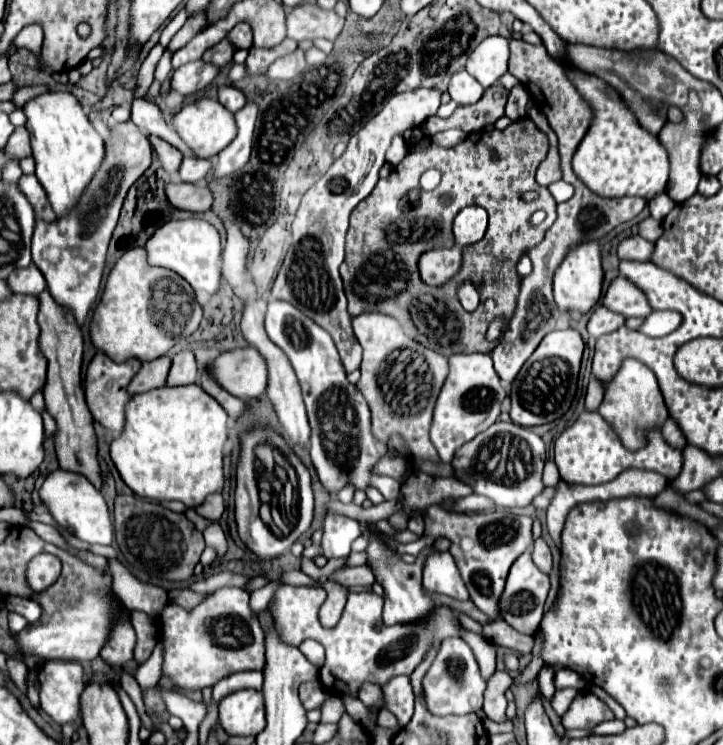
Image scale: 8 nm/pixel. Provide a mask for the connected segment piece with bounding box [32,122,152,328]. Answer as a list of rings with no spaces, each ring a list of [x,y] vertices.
[[[132,122],[114,126],[110,140],[106,142],[106,158],[94,176],[94,182],[90,182],[86,198],[78,202],[78,210],[74,210],[66,222],[36,222],[32,238],[32,262],[44,274],[52,298],[74,316],[80,328],[98,300],[106,248],[112,238],[112,230],[116,228],[122,200],[128,188],[148,170],[150,162],[150,140]]]

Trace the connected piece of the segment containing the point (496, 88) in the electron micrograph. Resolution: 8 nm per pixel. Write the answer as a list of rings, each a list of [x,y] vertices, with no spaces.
[[[494,84],[484,92],[484,96],[476,104],[458,106],[450,118],[432,116],[426,120],[422,130],[426,136],[432,136],[436,132],[456,128],[456,126],[460,126],[468,134],[482,130],[484,126],[494,124],[498,118],[504,116],[506,98],[508,98],[508,90],[502,84]]]

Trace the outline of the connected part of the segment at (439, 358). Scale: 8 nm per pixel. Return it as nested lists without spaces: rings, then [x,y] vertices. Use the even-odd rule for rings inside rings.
[[[362,314],[352,318],[354,334],[364,348],[364,360],[360,366],[362,378],[358,380],[358,388],[364,394],[370,410],[372,410],[372,430],[374,436],[380,440],[388,440],[392,432],[398,432],[406,444],[412,450],[414,458],[422,460],[438,460],[438,454],[434,446],[430,444],[428,430],[432,420],[434,402],[438,398],[438,392],[448,376],[448,358],[422,346],[420,342],[412,340],[408,334],[404,334],[400,322],[386,314]],[[402,350],[414,350],[426,360],[428,366],[428,378],[396,378],[392,376],[396,358],[402,354]],[[422,394],[422,398],[418,398]]]

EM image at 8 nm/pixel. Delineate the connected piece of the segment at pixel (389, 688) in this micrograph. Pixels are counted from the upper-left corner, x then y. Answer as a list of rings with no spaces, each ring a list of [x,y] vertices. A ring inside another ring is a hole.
[[[396,676],[382,688],[382,692],[386,698],[386,709],[394,712],[402,724],[406,724],[414,712],[414,694],[410,678]]]

